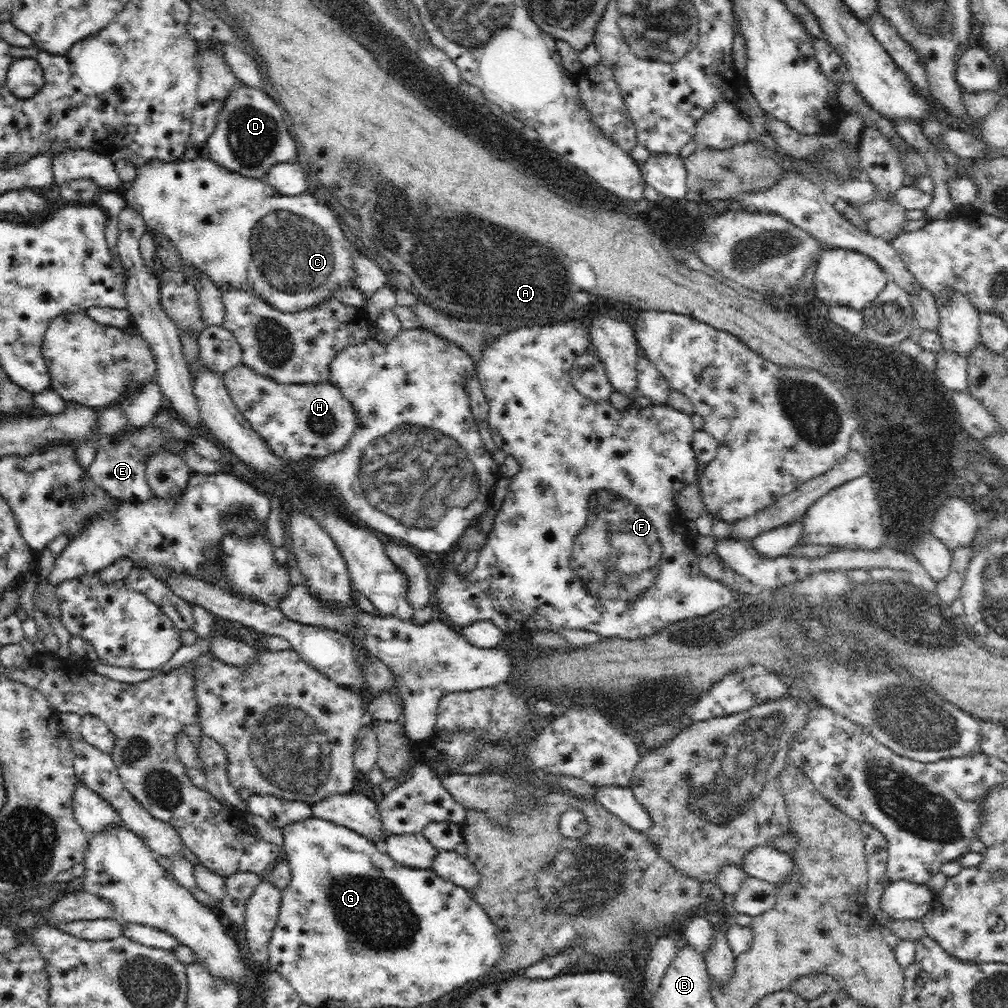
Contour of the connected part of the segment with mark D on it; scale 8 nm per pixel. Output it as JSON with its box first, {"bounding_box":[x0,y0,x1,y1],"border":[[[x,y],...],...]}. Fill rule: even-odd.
{"bounding_box":[206,83,297,179],"border":[[[240,83],[231,90],[224,106],[218,113],[214,132],[208,138],[206,145],[209,157],[214,163],[248,178],[264,179],[264,176],[269,173],[270,167],[297,158],[296,142],[292,138],[292,134],[288,132],[282,110],[272,100],[272,94],[256,87],[247,87],[244,83]]]}

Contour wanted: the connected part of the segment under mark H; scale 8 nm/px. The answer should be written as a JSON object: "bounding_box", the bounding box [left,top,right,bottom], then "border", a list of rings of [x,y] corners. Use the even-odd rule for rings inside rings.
{"bounding_box":[223,364,356,460],"border":[[[240,364],[223,374],[223,381],[238,410],[266,441],[276,456],[308,460],[340,452],[354,434],[356,413],[341,390],[326,384],[280,384]]]}

